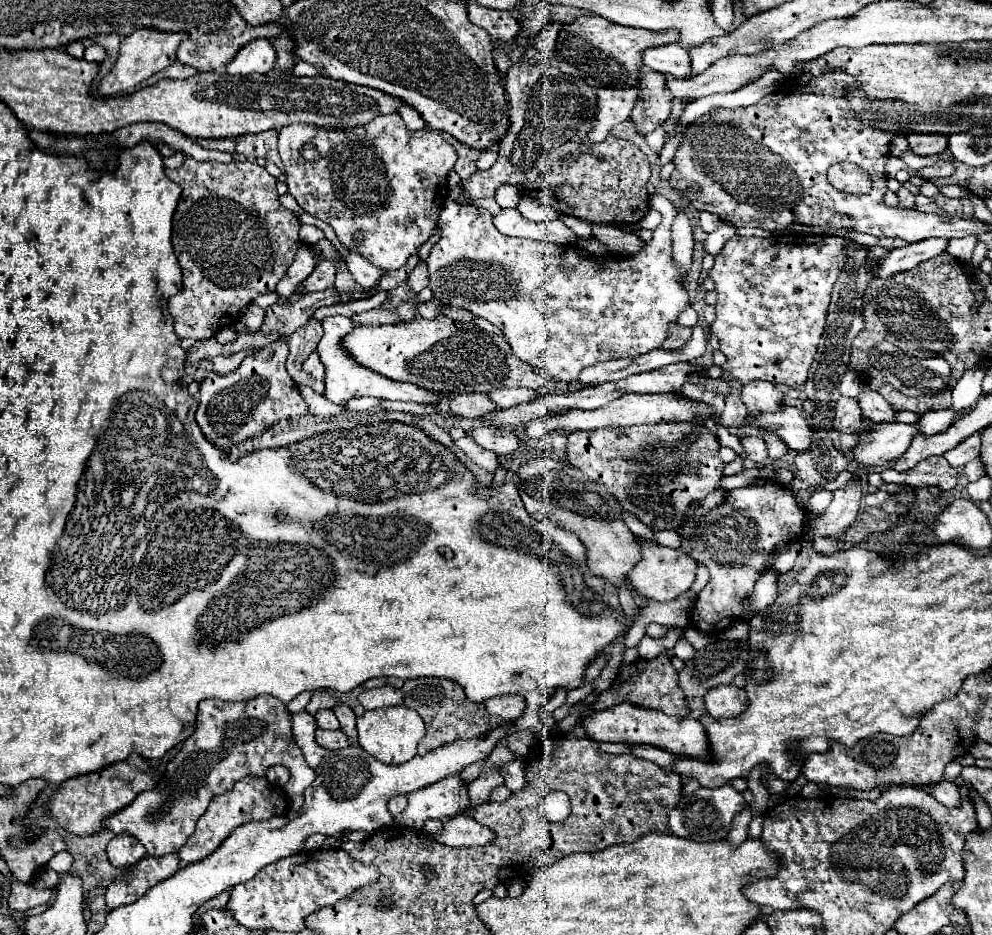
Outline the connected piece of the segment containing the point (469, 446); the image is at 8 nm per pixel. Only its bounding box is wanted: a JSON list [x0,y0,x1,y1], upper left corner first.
[455,437,499,473]

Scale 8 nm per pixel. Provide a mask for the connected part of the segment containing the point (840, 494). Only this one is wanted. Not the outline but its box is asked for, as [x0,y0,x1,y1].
[813,473,863,555]

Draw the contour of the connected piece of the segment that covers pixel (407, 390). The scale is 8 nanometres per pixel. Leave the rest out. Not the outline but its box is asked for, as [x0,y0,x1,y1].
[317,317,435,405]

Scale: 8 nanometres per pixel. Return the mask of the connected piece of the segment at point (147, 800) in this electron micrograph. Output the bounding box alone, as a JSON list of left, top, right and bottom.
[101,695,315,857]

